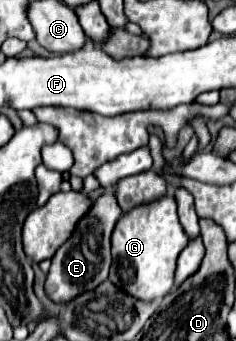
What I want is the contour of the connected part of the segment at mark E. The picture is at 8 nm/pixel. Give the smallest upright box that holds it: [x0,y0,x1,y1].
[45,188,123,304]

